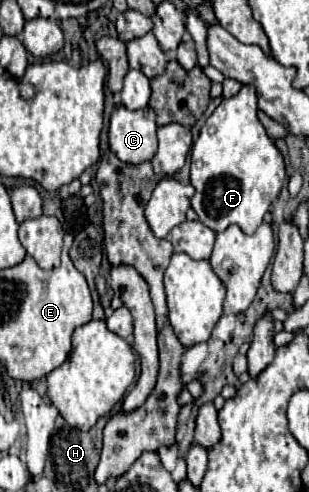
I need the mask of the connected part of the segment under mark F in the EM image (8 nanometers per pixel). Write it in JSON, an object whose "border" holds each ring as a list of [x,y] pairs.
{"border":[[[242,86],[236,96],[220,102],[194,142],[190,162],[190,184],[196,190],[190,204],[200,222],[214,232],[238,224],[244,234],[254,234],[286,178],[284,158],[258,120],[256,88]]]}

